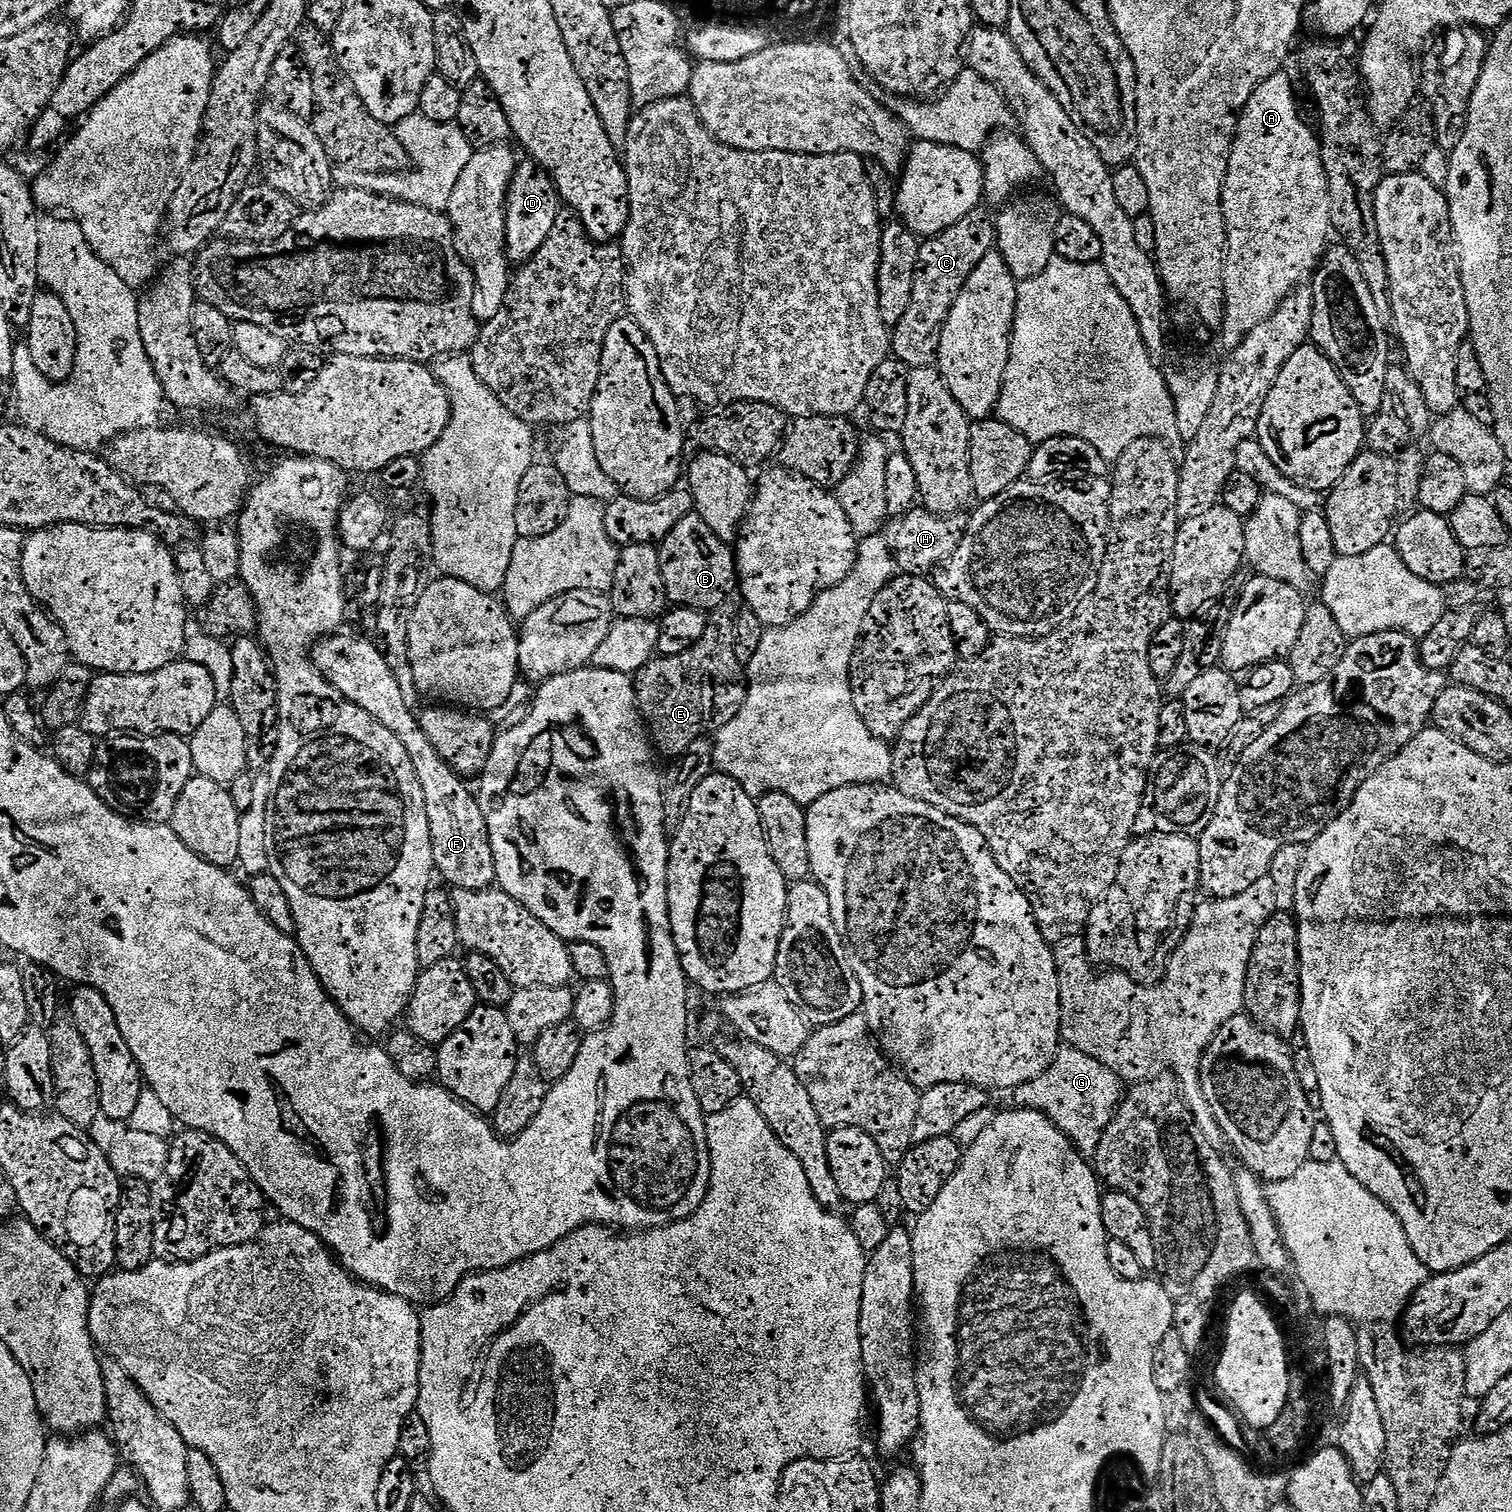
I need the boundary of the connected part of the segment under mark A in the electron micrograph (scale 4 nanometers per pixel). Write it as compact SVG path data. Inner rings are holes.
M1282 70L1278 74L1266 78L1266 82L1262 82L1256 87L1254 94L1250 94L1250 102L1246 102L1243 112L1240 113L1240 121L1236 127L1236 137L1232 143L1232 153L1228 159L1228 173L1224 183L1224 225L1228 228L1228 259L1224 273L1224 299L1226 303L1223 331L1243 334L1266 322L1278 310L1280 303L1292 295L1316 272L1325 255L1330 244L1328 235L1331 237L1334 229L1332 226L1332 199L1328 189L1328 175L1320 157L1320 145L1317 133L1313 129L1311 132L1307 122L1300 117L1300 108L1296 105L1296 92L1292 89L1292 80L1287 76L1287 71Z

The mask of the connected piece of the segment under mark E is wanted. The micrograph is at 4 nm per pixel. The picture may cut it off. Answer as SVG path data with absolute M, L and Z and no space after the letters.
M729 602L723 604L721 608L711 609L708 617L708 625L706 626L706 634L702 634L702 638L698 638L698 642L694 646L690 646L690 650L686 650L682 654L674 654L673 656L657 655L650 663L635 673L634 683L636 686L636 706L640 709L640 714L644 718L645 725L650 733L650 739L661 753L662 751L668 755L668 758L682 756L684 751L693 744L695 740L703 740L709 734L716 733L722 726L726 726L726 722L730 722L730 718L734 718L738 714L738 710L742 710L742 706L746 702L746 694L748 693L748 682L746 679L745 665L738 662L738 650L736 649L736 613L737 605Z

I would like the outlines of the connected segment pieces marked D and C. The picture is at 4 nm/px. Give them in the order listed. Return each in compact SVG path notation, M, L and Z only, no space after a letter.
M531 158L521 159L512 175L504 207L506 214L504 247L509 265L523 266L534 258L534 254L538 254L542 242L550 238L550 230L554 230L554 222L558 222L561 210L560 192L552 180L552 174Z
M978 207L966 214L962 222L954 222L950 230L921 243L913 298L906 315L890 332L891 355L908 365L909 369L930 368L937 363L946 318L950 318L950 310L962 286L966 286L966 278L970 278L970 274L974 274L974 266L978 266L978 262L982 262L982 258L986 258L986 254L996 248L996 222L993 213L987 210L987 207Z

